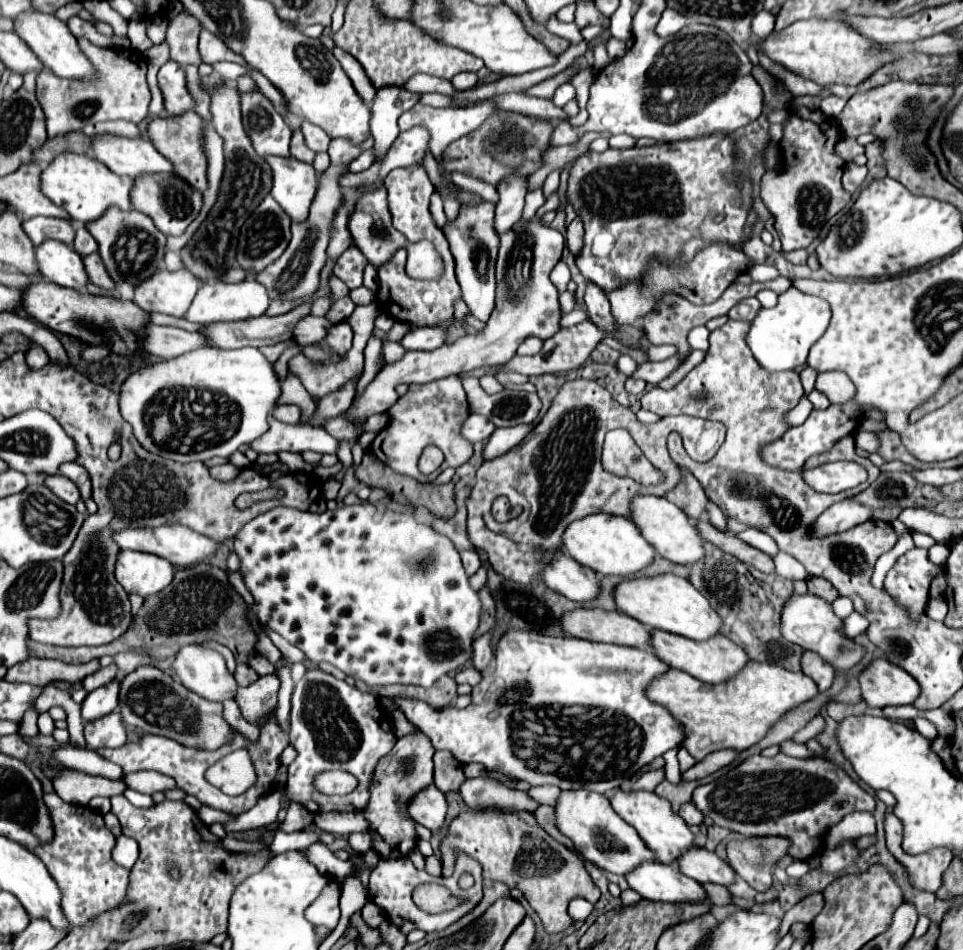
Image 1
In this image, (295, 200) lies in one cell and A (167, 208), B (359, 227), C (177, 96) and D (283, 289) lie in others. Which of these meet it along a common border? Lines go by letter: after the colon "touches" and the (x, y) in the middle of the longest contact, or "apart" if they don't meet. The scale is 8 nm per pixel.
A: apart
B: apart
C: apart
D: touches (311, 204)

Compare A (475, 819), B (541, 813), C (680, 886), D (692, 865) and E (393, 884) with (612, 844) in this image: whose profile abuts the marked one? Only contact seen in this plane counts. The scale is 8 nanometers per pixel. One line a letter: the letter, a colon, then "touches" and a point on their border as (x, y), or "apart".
A: touches (578, 854)
B: touches (559, 830)
C: touches (638, 865)
D: apart
E: apart

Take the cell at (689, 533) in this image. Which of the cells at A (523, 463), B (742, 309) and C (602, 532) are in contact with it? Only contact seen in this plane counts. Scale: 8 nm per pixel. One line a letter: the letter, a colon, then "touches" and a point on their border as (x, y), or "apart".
A: touches (642, 493)
B: apart
C: touches (642, 534)

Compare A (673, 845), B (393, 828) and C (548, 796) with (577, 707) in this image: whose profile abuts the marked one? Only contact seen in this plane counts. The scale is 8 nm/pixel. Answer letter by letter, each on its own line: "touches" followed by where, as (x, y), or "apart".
A: touches (615, 789)
B: touches (427, 737)
C: touches (548, 785)

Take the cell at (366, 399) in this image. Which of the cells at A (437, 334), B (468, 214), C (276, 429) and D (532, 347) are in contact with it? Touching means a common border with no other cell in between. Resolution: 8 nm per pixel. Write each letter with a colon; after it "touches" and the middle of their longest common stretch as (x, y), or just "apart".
A: touches (425, 349)
B: touches (495, 279)
C: apart
D: touches (527, 338)

